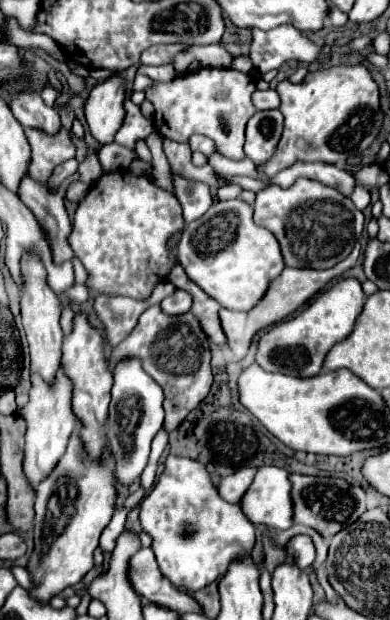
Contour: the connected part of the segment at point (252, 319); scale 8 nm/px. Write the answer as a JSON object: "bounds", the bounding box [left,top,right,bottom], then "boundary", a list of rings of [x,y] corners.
{"bounds":[219,242,361,359],"boundary":[[[357,242],[353,248],[353,253],[351,253],[345,261],[341,261],[341,263],[337,263],[335,267],[325,269],[325,271],[315,271],[315,269],[291,269],[291,267],[283,269],[283,273],[281,273],[275,281],[271,281],[271,285],[269,285],[267,293],[263,295],[263,299],[259,301],[259,305],[255,305],[255,309],[251,309],[251,311],[229,311],[229,309],[221,309],[221,311],[219,311],[221,329],[223,329],[225,337],[227,337],[227,347],[229,347],[229,351],[235,355],[235,359],[243,359],[243,357],[245,357],[245,353],[247,353],[247,349],[249,349],[249,343],[251,343],[253,335],[255,335],[259,329],[263,329],[263,327],[267,327],[267,325],[271,325],[271,323],[275,323],[275,321],[281,321],[283,317],[291,315],[291,313],[297,311],[309,297],[313,297],[317,291],[321,291],[333,277],[339,277],[341,273],[345,273],[347,269],[351,269],[351,267],[355,265],[357,257],[361,255],[361,248],[360,243]]]}

